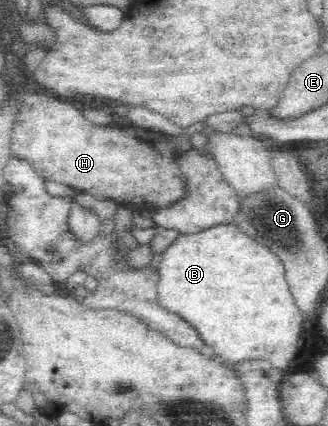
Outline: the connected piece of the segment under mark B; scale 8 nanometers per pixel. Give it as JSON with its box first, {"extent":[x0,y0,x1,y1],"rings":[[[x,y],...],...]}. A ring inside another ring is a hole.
{"extent":[158,224,306,369],"rings":[[[236,224],[233,225],[216,225],[212,228],[196,234],[181,234],[162,254],[162,261],[158,265],[159,268],[159,283],[158,283],[158,301],[161,303],[160,307],[165,307],[167,311],[173,311],[177,315],[181,315],[185,321],[189,321],[197,331],[199,336],[205,339],[207,345],[213,347],[213,351],[217,355],[221,355],[225,362],[229,365],[244,363],[254,363],[255,359],[263,359],[263,361],[271,362],[271,366],[285,369],[289,365],[289,361],[295,357],[295,347],[297,347],[297,341],[301,337],[301,325],[303,325],[303,317],[306,317],[299,311],[299,307],[295,305],[293,297],[291,297],[291,291],[289,291],[289,285],[285,281],[285,269],[283,269],[283,263],[279,261],[279,257],[275,253],[271,253],[267,247],[259,245],[257,241],[253,241],[251,237],[247,237],[245,233],[241,233],[240,229],[237,229]]]}

